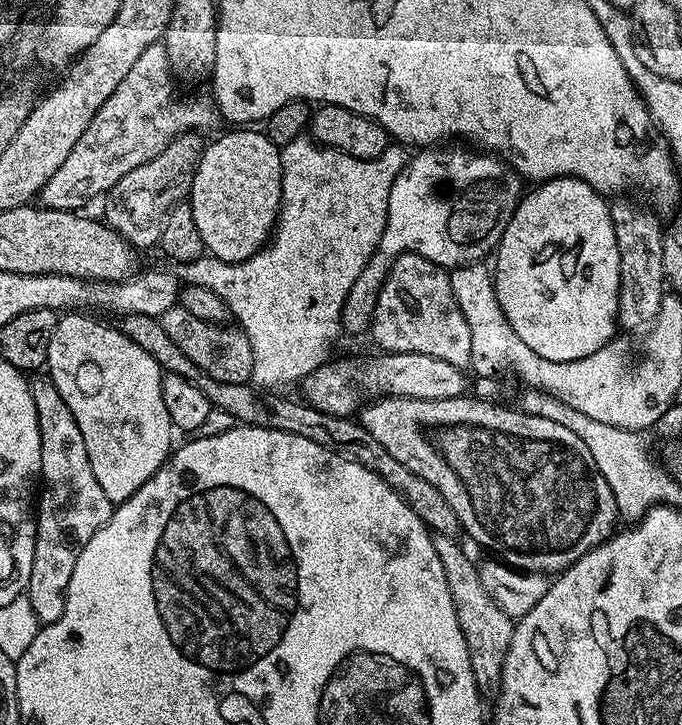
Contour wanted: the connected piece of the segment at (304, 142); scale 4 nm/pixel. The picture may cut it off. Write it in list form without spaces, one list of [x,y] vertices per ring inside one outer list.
[[[307,135],[299,136],[294,142],[283,145],[280,148],[280,161],[282,162],[282,202],[280,203],[280,215],[277,219],[275,229],[270,237],[270,242],[265,244],[259,252],[255,252],[250,258],[246,258],[241,264],[227,264],[218,259],[217,256],[205,254],[198,257],[197,260],[190,264],[183,265],[182,280],[184,284],[197,284],[198,286],[206,286],[206,290],[214,290],[214,294],[218,294],[218,298],[222,298],[222,302],[226,302],[229,313],[236,316],[235,323],[240,331],[248,335],[250,342],[250,350],[254,354],[254,362],[252,363],[251,383],[257,389],[261,390],[280,390],[283,384],[292,384],[303,381],[314,370],[318,370],[333,355],[332,343],[336,340],[336,335],[341,335],[342,306],[346,302],[346,294],[350,294],[350,286],[354,286],[354,278],[358,278],[358,274],[362,274],[362,270],[366,266],[366,262],[376,252],[376,247],[380,245],[382,238],[382,230],[386,226],[386,218],[388,217],[388,199],[390,198],[390,190],[394,186],[394,182],[398,178],[398,174],[408,163],[409,153],[404,153],[405,149],[400,146],[389,146],[377,160],[363,160],[362,158],[354,158],[345,152],[339,152],[333,148],[325,148],[323,144],[316,143],[315,140]]]

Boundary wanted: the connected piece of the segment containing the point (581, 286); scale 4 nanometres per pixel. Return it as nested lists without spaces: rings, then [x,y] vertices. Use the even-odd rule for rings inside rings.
[[[560,176],[557,180],[546,180],[535,185],[533,192],[525,191],[520,197],[514,214],[502,234],[500,243],[494,249],[496,264],[496,293],[502,306],[502,314],[510,322],[514,334],[534,350],[537,358],[550,362],[570,362],[578,358],[586,358],[586,354],[594,354],[594,350],[602,350],[607,344],[613,343],[612,336],[618,329],[618,313],[620,311],[620,258],[618,256],[618,238],[614,234],[614,222],[609,201],[601,193],[596,192],[586,182],[573,176]]]

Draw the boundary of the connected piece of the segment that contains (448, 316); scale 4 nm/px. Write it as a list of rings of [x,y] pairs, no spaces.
[[[403,252],[397,256],[388,272],[386,282],[378,294],[378,306],[372,319],[370,336],[376,339],[377,349],[385,353],[413,352],[414,354],[430,354],[430,358],[442,358],[442,362],[450,362],[450,366],[467,369],[472,363],[470,358],[470,326],[466,326],[466,318],[454,298],[454,290],[450,286],[450,275],[434,262],[422,258],[417,252]]]

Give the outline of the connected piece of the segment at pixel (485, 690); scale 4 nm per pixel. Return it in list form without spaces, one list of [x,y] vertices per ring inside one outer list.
[[[433,535],[434,550],[438,550],[438,559],[442,561],[442,570],[446,570],[446,582],[450,586],[450,594],[454,598],[454,606],[458,614],[458,624],[470,650],[470,666],[474,674],[476,689],[485,697],[495,697],[500,690],[502,670],[506,662],[506,654],[512,641],[513,617],[508,616],[498,602],[486,592],[482,586],[480,569],[477,561],[472,561],[464,553],[460,540],[455,536]]]

